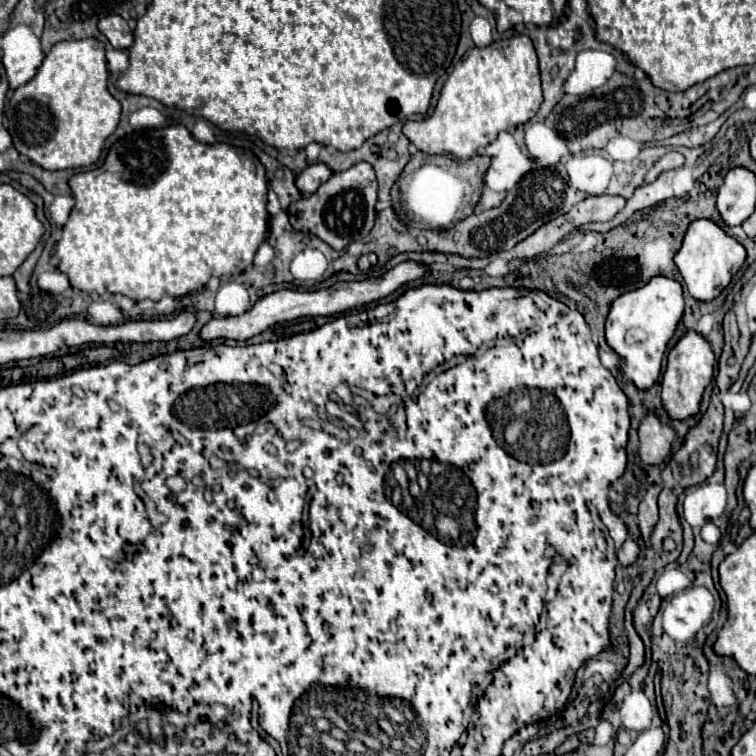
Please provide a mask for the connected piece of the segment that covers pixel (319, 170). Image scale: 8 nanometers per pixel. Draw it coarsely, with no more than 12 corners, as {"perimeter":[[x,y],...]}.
{"perimeter":[[310,164],[296,176],[302,194],[312,194],[332,176],[326,164]]}

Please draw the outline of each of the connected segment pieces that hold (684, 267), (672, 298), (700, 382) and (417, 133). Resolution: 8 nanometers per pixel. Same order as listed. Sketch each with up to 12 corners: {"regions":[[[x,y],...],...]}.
{"regions":[[[694,220],[674,262],[696,300],[716,298],[746,248]],[[662,274],[612,302],[606,342],[650,388],[684,312]],[[688,330],[668,352],[662,402],[698,412],[712,380],[712,346]],[[528,36],[472,48],[402,132],[468,160],[542,104]]]}

